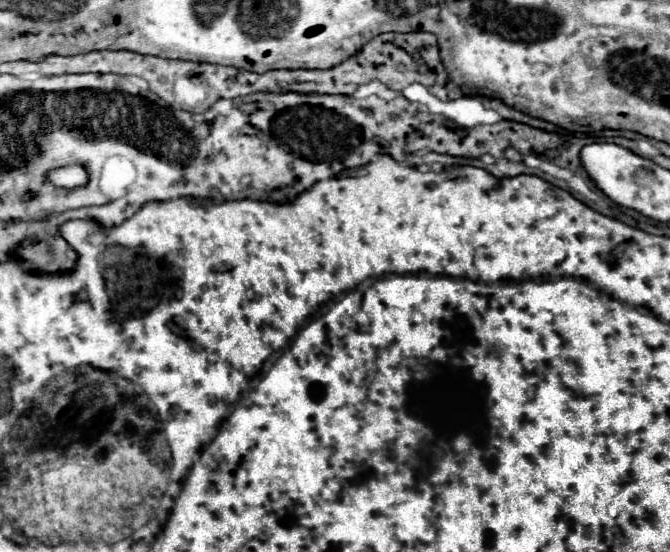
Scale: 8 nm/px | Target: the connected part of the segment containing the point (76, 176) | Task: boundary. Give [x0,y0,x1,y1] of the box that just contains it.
[46,164,88,190]

